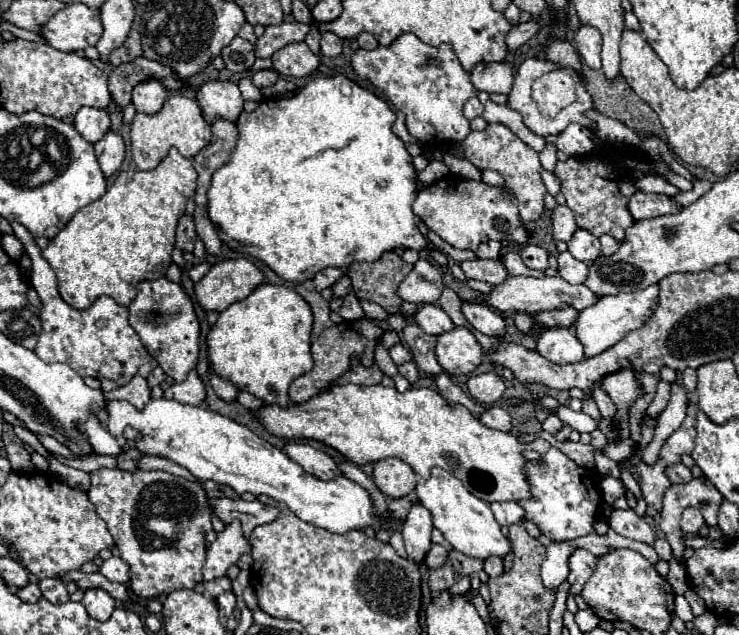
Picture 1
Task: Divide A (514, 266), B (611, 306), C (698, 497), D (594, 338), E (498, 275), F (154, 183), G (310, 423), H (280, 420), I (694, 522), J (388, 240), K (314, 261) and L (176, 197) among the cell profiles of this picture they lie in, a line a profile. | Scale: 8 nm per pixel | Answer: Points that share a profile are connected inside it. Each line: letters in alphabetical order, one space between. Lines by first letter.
A
B D
C
E
F L
G H
I
J K

